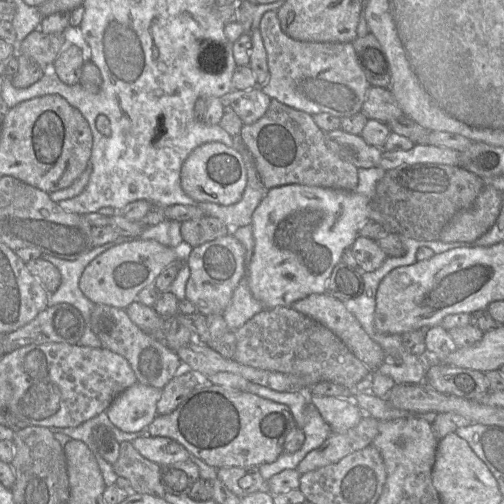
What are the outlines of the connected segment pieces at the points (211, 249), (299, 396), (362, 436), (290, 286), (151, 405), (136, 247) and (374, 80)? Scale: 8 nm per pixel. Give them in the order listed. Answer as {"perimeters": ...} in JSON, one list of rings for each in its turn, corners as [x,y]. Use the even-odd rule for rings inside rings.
{"perimeters":[[[[232,233],[193,248],[186,261],[190,269],[186,299],[206,317],[223,314],[244,275],[244,262],[245,248]]],[[[250,382],[247,392],[287,405],[295,419],[297,427],[303,429],[305,425],[305,408],[309,403],[309,390],[306,392],[279,392]]],[[[364,415],[360,422],[344,433],[331,433],[324,443],[310,451],[296,470],[302,475],[320,467],[336,463],[352,452],[372,444],[378,434],[379,420]]],[[[301,184],[282,185],[267,190],[262,201],[255,209],[252,216],[252,228],[254,237],[254,252],[249,267],[249,289],[265,309],[275,307],[291,307],[295,301],[303,299],[310,294],[326,293],[327,282],[331,276],[334,267],[341,261],[342,253],[346,248],[351,248],[355,239],[359,236],[359,229],[369,219],[370,199],[356,191],[345,191],[340,189],[331,189],[318,186],[307,186]]],[[[136,382],[112,401],[106,409],[106,414],[112,424],[123,432],[132,433],[145,430],[158,415],[157,402],[161,395],[162,389]]],[[[133,240],[115,245],[94,258],[83,271],[79,288],[94,304],[126,309],[138,293],[154,283],[159,274],[173,263],[179,263],[175,248],[156,240]]],[[[369,32],[363,37],[357,36],[351,43],[368,82],[373,86],[389,88],[390,64],[378,39]]]]}

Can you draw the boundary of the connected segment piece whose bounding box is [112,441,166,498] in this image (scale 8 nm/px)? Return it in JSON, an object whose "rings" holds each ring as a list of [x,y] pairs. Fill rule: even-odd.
{"rings":[[[132,441],[120,443],[119,457],[112,467],[119,477],[130,482],[132,491],[164,498],[166,491],[160,481],[160,465],[143,457]]]}

